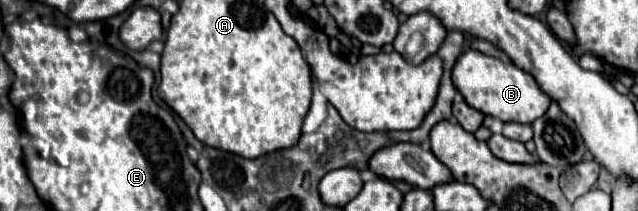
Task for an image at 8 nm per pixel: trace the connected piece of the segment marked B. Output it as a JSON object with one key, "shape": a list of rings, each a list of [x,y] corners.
{"shape":[[[467,49],[457,57],[451,77],[453,85],[465,97],[467,105],[505,123],[531,123],[537,117],[543,117],[551,103],[551,99],[535,85],[535,79],[529,73],[523,73],[523,69],[515,67],[513,63],[503,63],[501,59],[483,55],[475,49]]]}

